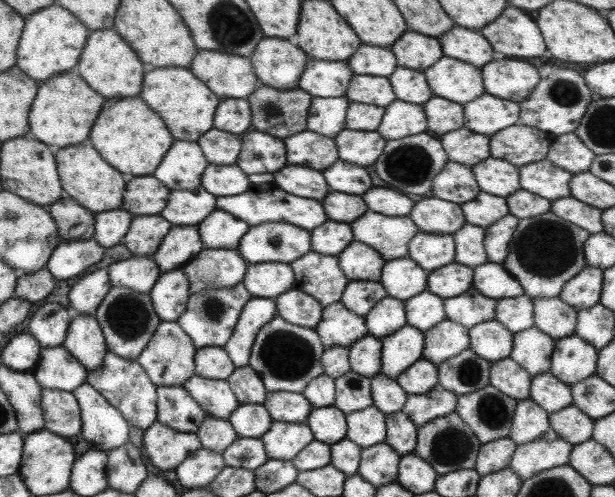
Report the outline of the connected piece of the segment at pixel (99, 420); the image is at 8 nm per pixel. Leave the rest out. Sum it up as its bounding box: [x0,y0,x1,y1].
[70,384,131,452]

